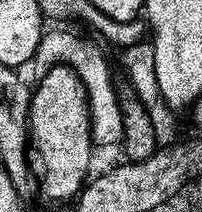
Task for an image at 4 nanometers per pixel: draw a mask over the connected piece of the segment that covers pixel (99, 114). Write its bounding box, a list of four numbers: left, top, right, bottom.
[35,27,123,146]

